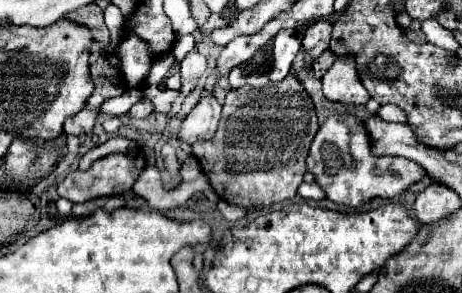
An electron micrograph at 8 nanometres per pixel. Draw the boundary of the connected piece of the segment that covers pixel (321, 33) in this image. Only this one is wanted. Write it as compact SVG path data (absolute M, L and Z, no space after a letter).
M315 21L307 27L305 35L303 35L303 49L305 49L305 67L311 69L315 59L329 49L329 41L331 41L331 31L333 31L333 25L329 21Z

